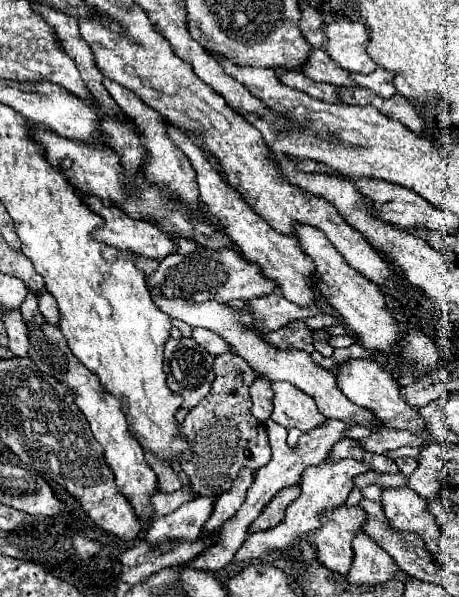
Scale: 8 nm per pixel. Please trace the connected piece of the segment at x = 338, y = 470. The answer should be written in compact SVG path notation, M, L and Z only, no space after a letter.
M343 459L337 463L325 463L323 461L317 467L307 467L301 475L301 495L287 507L285 519L269 531L249 535L243 543L243 547L239 549L239 553L235 555L235 561L241 563L241 561L249 561L253 557L261 557L263 553L267 553L271 549L285 549L285 547L293 545L297 537L319 529L319 525L321 525L319 515L325 509L333 509L333 507L343 505L347 495L353 489L353 477L359 473L365 473L365 471L367 471L367 465L363 461L353 461L353 459Z

